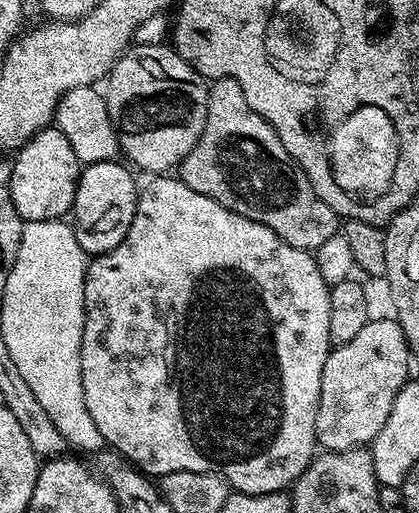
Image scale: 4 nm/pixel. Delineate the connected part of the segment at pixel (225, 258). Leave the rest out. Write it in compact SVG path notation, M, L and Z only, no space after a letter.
M156 176L152 182L143 183L136 199L136 211L134 220L126 232L126 236L112 250L105 254L95 255L89 261L88 272L84 276L84 331L82 332L82 348L80 349L80 367L82 368L82 392L86 396L86 408L90 408L90 420L98 424L98 432L102 432L105 443L117 450L121 459L127 460L137 470L149 475L159 476L170 472L210 472L211 474L223 474L229 487L233 491L242 494L274 494L284 492L291 487L298 476L312 463L318 450L316 440L316 417L318 416L318 400L322 392L322 368L326 368L328 351L333 349L330 340L330 296L326 280L322 280L322 272L318 272L318 264L315 257L309 251L302 248L294 248L286 244L273 230L266 228L266 224L250 220L233 210L227 210L222 204L210 200L210 196L202 196L202 192L194 192L185 182L181 182L176 176Z

